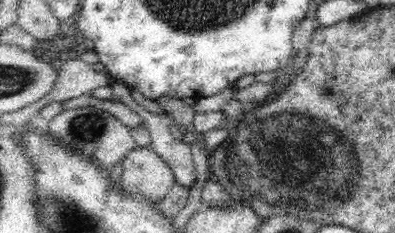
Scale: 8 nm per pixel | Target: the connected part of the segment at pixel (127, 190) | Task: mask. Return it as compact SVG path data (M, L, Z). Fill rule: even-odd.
M148 147L132 150L121 162L124 194L144 198L154 205L164 200L175 185L172 171Z

